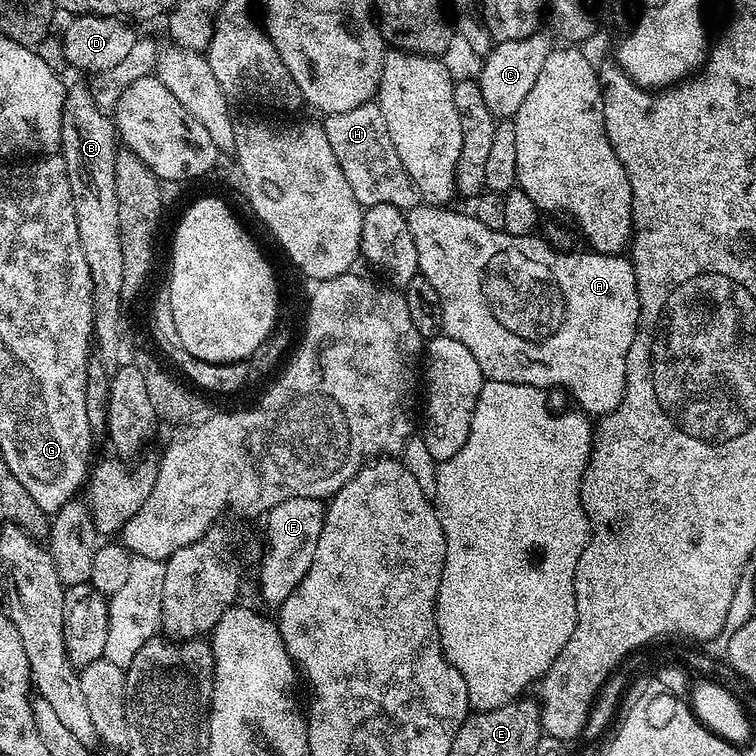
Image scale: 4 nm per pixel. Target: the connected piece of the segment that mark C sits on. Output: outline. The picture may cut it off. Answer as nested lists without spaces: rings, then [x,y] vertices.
[[[537,30],[526,38],[517,40],[502,40],[493,47],[492,51],[483,59],[478,75],[478,83],[482,90],[482,98],[486,98],[486,106],[491,109],[492,115],[499,119],[509,119],[515,114],[526,94],[534,86],[538,74],[542,70],[546,58],[554,51],[554,40],[544,30]]]

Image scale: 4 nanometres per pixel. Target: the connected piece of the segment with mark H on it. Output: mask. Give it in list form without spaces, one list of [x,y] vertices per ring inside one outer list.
[[[376,102],[354,106],[354,110],[342,110],[342,114],[325,115],[322,125],[338,166],[354,190],[354,198],[364,208],[389,204],[407,210],[421,203],[416,187],[410,182],[410,174],[406,174],[402,166],[402,158],[398,158],[398,150],[394,150],[394,142],[390,142],[386,118],[382,118],[382,110]]]

